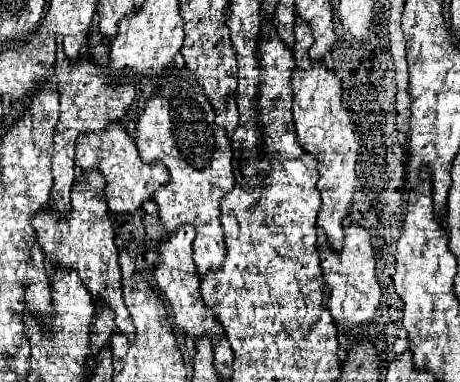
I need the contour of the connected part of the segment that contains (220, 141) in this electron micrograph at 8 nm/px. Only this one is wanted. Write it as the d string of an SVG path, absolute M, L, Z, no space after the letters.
M171 67L161 89L147 101L145 111L137 121L137 149L143 163L163 163L171 175L171 183L153 195L163 229L167 235L173 235L181 225L193 225L197 231L193 241L197 277L203 279L209 271L217 271L225 259L219 205L223 195L235 187L231 169L233 149L225 129L215 125L215 111L207 101L203 87L185 67L181 71Z

